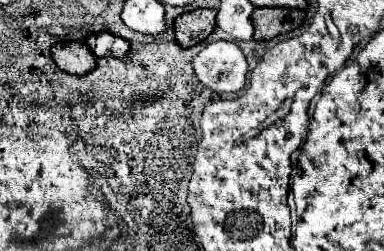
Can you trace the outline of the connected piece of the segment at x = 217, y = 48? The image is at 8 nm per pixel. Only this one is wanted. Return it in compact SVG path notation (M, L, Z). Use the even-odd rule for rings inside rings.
M208 43L192 61L196 77L216 93L236 93L244 87L248 63L236 43Z

